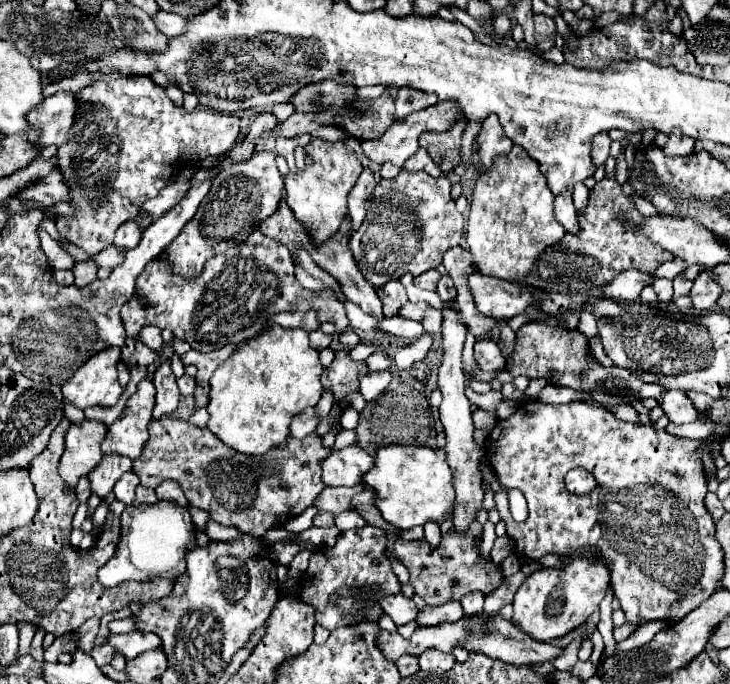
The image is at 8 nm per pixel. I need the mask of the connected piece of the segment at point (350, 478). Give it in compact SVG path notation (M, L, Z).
M357 445L345 447L341 451L331 451L331 455L321 463L323 481L331 487L355 487L363 483L363 473L373 465L373 459Z

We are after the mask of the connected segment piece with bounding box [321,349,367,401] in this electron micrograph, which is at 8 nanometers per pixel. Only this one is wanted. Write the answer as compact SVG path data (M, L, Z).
M347 349L339 351L335 361L331 363L331 367L325 369L325 373L321 377L323 385L333 391L335 401L343 401L343 399L347 399L347 395L351 391L357 391L359 389L359 381L357 381L359 373L367 373L365 363L357 363L347 355L349 355Z

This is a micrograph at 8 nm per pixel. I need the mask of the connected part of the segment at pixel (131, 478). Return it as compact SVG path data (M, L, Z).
M129 471L129 473L125 473L125 475L115 483L113 493L115 493L115 497L117 497L121 503L131 505L133 499L135 499L135 487L137 487L137 485L139 485L139 479L135 477L133 471Z

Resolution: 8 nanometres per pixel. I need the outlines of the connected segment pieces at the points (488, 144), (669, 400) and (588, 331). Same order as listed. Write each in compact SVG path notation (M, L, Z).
M487 117L487 121L483 121L481 131L473 139L473 143L477 145L481 169L489 169L489 165L495 161L495 157L507 155L513 145L513 141L505 135L503 127L499 125L497 117Z
M669 391L665 397L657 397L657 401L663 405L663 411L671 423L681 425L699 419L699 411L685 391Z
M581 313L581 319L579 319L579 327L581 331L585 331L585 335L591 339L595 333L597 333L597 323L599 321L607 321L607 317L599 317L599 315L591 315L591 313Z

